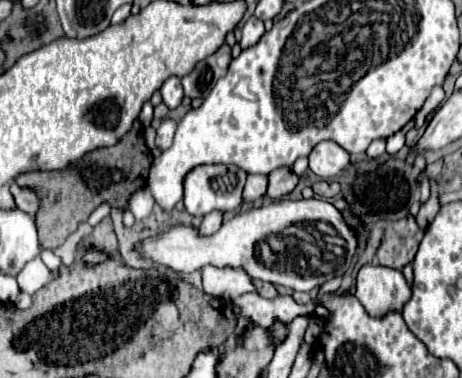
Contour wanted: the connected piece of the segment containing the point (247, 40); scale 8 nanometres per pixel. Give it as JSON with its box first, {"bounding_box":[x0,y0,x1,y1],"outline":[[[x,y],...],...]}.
{"bounding_box":[239,17,265,49],"outline":[[[249,17],[247,19],[247,23],[243,25],[243,29],[241,29],[241,41],[239,41],[239,45],[241,45],[241,49],[247,49],[247,47],[251,47],[251,45],[255,45],[259,39],[261,39],[261,35],[265,33],[265,27],[263,27],[263,21],[261,19],[257,19],[257,17]]]}

